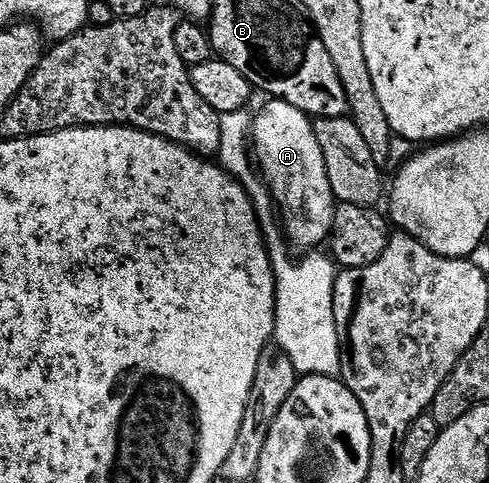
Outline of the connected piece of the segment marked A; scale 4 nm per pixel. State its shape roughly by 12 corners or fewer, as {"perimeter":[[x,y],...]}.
{"perimeter":[[269,99],[251,147],[287,239],[316,250],[338,207],[316,125]]}

